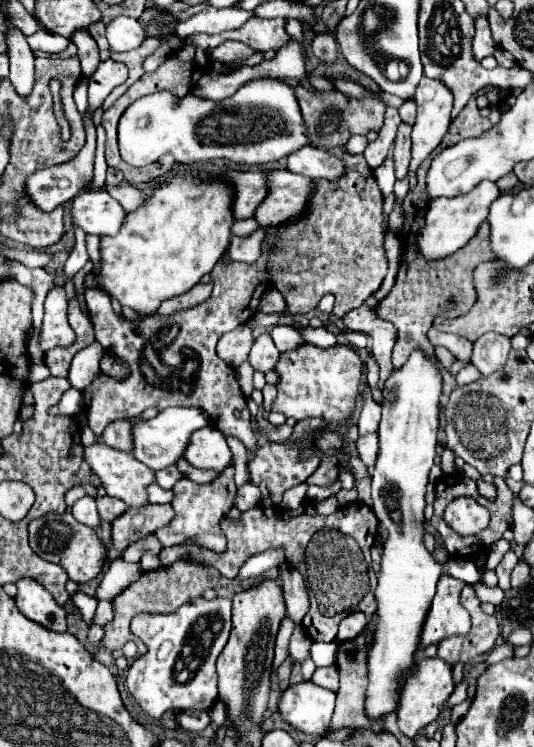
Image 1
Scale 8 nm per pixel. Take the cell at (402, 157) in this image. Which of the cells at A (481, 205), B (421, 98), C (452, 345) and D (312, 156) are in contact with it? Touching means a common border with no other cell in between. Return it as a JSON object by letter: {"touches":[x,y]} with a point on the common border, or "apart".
{"A":"apart","B":{"touches":[410,149]},"C":"apart","D":"apart"}

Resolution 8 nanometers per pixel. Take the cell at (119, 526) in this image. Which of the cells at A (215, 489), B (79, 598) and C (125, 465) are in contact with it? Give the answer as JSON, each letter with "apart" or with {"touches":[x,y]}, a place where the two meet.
{"A":{"touches":[171,519]},"B":"apart","C":{"touches":[139,506]}}

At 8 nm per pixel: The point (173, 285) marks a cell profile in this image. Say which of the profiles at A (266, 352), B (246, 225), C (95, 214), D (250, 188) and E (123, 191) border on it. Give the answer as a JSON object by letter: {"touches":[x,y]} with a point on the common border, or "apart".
{"A":"apart","B":{"touches":[231,228]},"C":{"touches":[116,231]},"D":{"touches":[234,194]},"E":{"touches":[139,205]}}

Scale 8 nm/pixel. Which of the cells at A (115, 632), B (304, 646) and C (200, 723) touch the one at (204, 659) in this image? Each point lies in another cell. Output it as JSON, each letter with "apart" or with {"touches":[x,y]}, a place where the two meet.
{"A":{"touches":[158,613]},"B":"apart","C":{"touches":[185,709]}}

